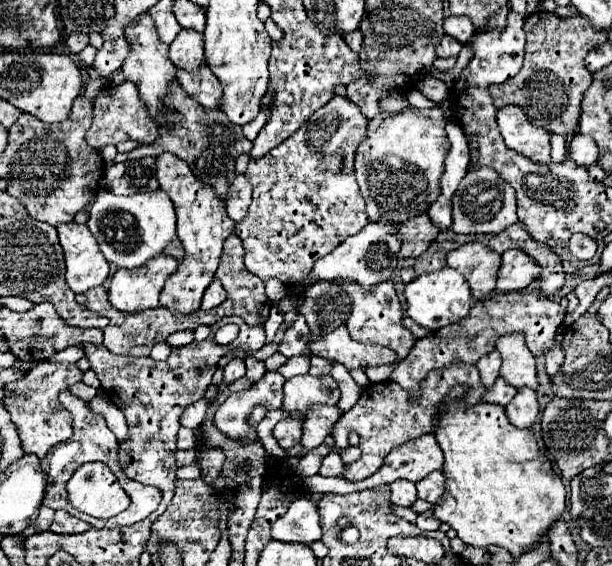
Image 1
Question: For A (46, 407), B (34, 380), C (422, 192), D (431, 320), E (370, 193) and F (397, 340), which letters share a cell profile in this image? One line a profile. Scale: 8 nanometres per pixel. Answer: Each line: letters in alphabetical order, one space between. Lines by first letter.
A B
C E
D
F

